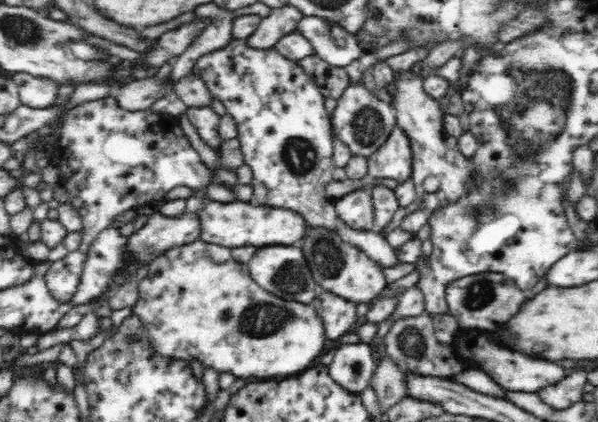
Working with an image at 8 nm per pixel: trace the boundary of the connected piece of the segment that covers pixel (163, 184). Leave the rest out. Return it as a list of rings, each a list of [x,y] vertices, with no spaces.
[[[114,94],[96,100],[84,100],[66,113],[58,129],[58,136],[50,148],[50,163],[60,169],[58,183],[67,191],[66,202],[73,205],[82,218],[80,247],[50,264],[45,275],[50,294],[59,303],[70,301],[76,294],[90,245],[101,231],[112,225],[120,213],[139,206],[154,206],[157,202],[162,202],[166,193],[174,187],[188,187],[192,191],[198,191],[206,190],[212,183],[227,188],[239,184],[236,169],[220,168],[218,173],[212,173],[212,168],[202,162],[200,154],[185,137],[178,117],[166,113],[150,113],[150,108],[146,111],[126,111],[119,106]]]

